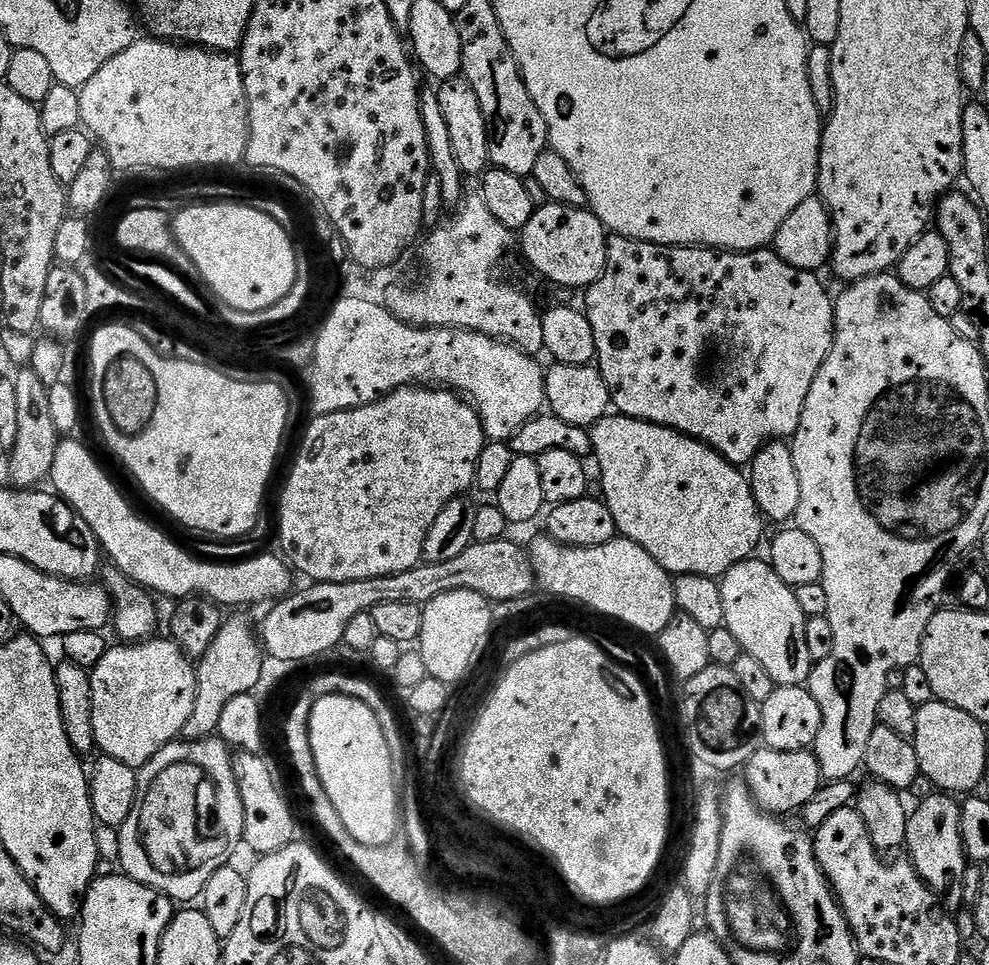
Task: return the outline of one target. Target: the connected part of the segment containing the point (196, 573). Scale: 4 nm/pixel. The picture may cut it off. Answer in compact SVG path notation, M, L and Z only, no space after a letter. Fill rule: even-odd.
M76 438L61 439L54 454L51 487L57 496L62 497L76 511L77 516L84 519L86 526L90 526L103 555L116 564L121 574L128 576L133 583L139 584L157 597L173 596L173 601L179 602L188 596L202 596L225 609L232 608L228 610L244 610L247 604L267 605L269 602L279 601L293 591L293 569L279 555L252 556L249 560L238 561L237 564L195 560L186 549L179 548L162 529L143 520L128 505L127 498L116 489L115 482L100 469L91 450L72 439Z

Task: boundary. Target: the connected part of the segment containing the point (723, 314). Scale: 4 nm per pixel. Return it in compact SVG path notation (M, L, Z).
M615 234L608 237L608 261L603 274L587 289L586 315L594 330L596 343L595 363L612 395L612 408L619 415L651 424L673 428L695 440L709 444L722 458L737 466L751 465L753 458L773 440L790 438L802 422L802 406L806 406L806 394L818 378L826 354L830 354L832 340L836 337L836 306L833 293L824 289L816 272L807 272L790 266L775 250L758 252L725 252L719 248L681 246L678 244L655 244Z

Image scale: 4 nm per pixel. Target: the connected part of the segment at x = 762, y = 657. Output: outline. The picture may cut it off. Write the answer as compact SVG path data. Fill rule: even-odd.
M756 559L738 562L719 577L722 606L726 610L724 627L738 638L742 650L770 673L777 686L807 685L814 661L806 647L806 618L802 606L798 606L795 591L774 574L767 559Z

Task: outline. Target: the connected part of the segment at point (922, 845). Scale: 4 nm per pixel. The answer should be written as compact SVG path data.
M933 794L919 801L911 809L906 826L904 848L907 859L915 866L917 874L930 885L932 891L942 898L949 913L955 914L962 908L962 878L970 863L962 846L961 801L952 794Z

